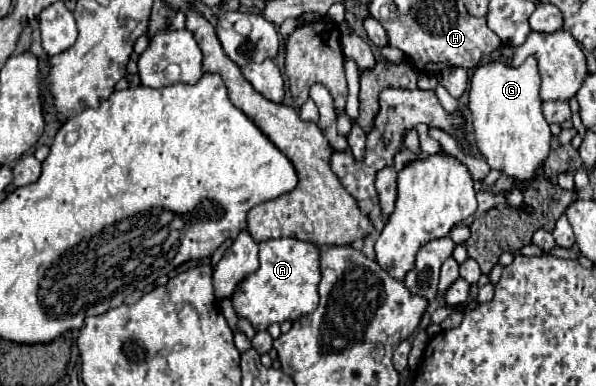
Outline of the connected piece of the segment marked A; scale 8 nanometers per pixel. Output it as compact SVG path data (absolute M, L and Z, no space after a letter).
M295 237L267 239L259 243L259 263L261 267L245 277L237 287L233 299L233 309L239 317L251 321L257 331L265 331L273 323L297 321L303 315L313 313L319 303L317 285L321 281L319 269L319 247L311 241L301 241Z

